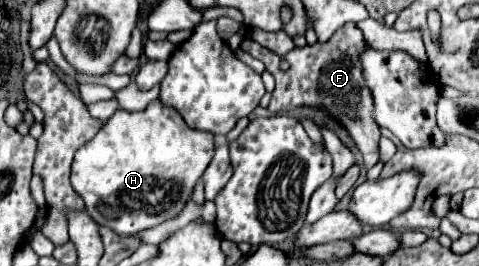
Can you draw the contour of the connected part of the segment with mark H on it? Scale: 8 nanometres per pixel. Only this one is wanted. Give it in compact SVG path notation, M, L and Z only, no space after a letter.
M154 100L142 112L116 110L102 124L100 132L92 138L92 142L84 144L76 152L72 164L72 188L82 196L86 212L96 224L106 226L120 236L132 236L140 230L158 226L160 222L178 216L188 198L192 196L192 188L204 174L212 156L214 156L212 134L188 130L180 114L174 114L174 110L168 110L168 106Z

